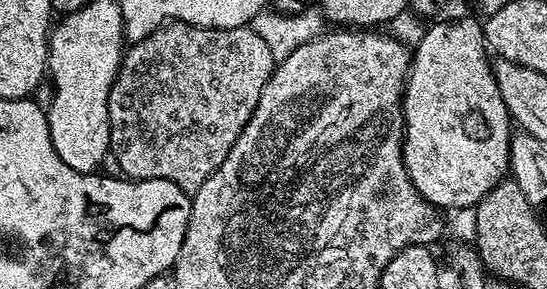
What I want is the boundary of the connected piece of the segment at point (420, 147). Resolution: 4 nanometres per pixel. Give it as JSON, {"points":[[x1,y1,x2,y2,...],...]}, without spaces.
{"points":[[452,18,449,22,440,21,433,21,425,29,422,40,415,46,414,53,410,58,408,76,404,83,404,101,402,103,404,107,404,167,414,184,414,188,418,188,420,195,431,206,443,208,448,212,455,212,467,206,475,207,498,183,505,181,506,175,510,170,508,153,512,143,514,123,508,115,506,104,503,103,498,84,495,83,495,78,492,75,492,63,484,41,483,25,479,21,475,22,472,18]]}

